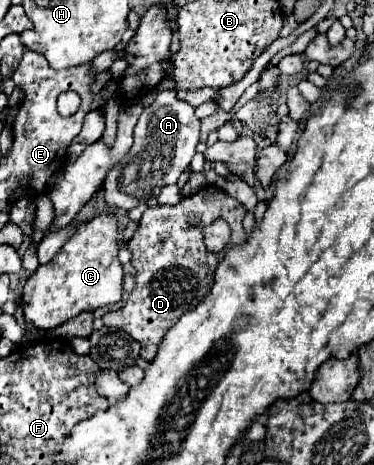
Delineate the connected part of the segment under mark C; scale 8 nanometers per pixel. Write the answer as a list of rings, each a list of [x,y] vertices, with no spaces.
[[[99,214],[83,222],[63,248],[47,262],[39,266],[35,274],[25,282],[21,308],[27,322],[37,328],[55,328],[77,314],[97,310],[105,304],[115,304],[123,298],[125,272],[117,258],[119,252],[119,222],[115,214]]]

